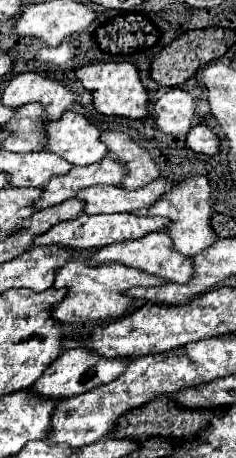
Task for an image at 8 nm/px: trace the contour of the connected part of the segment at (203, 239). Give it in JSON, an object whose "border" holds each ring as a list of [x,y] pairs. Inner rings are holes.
{"border":[[[192,176],[192,178],[176,184],[172,190],[168,190],[168,194],[164,194],[164,198],[160,198],[148,210],[150,216],[166,216],[172,220],[172,226],[168,226],[166,232],[172,236],[176,250],[182,250],[182,254],[196,256],[196,254],[200,254],[200,250],[210,248],[218,240],[218,236],[210,224],[210,218],[212,218],[210,194],[212,194],[210,182],[204,176]]]}

